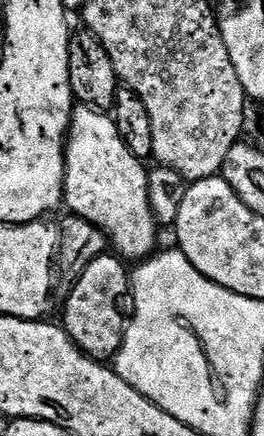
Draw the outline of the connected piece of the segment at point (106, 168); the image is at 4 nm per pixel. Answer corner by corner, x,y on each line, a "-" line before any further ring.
87,107
72,110
72,121
68,126
66,148
64,151
64,199
69,214
94,223
105,235
108,244
121,258
132,263
139,263
153,256
156,245
158,226
152,217
148,199
148,169
145,162
139,161
126,147
118,135
118,127
107,112

